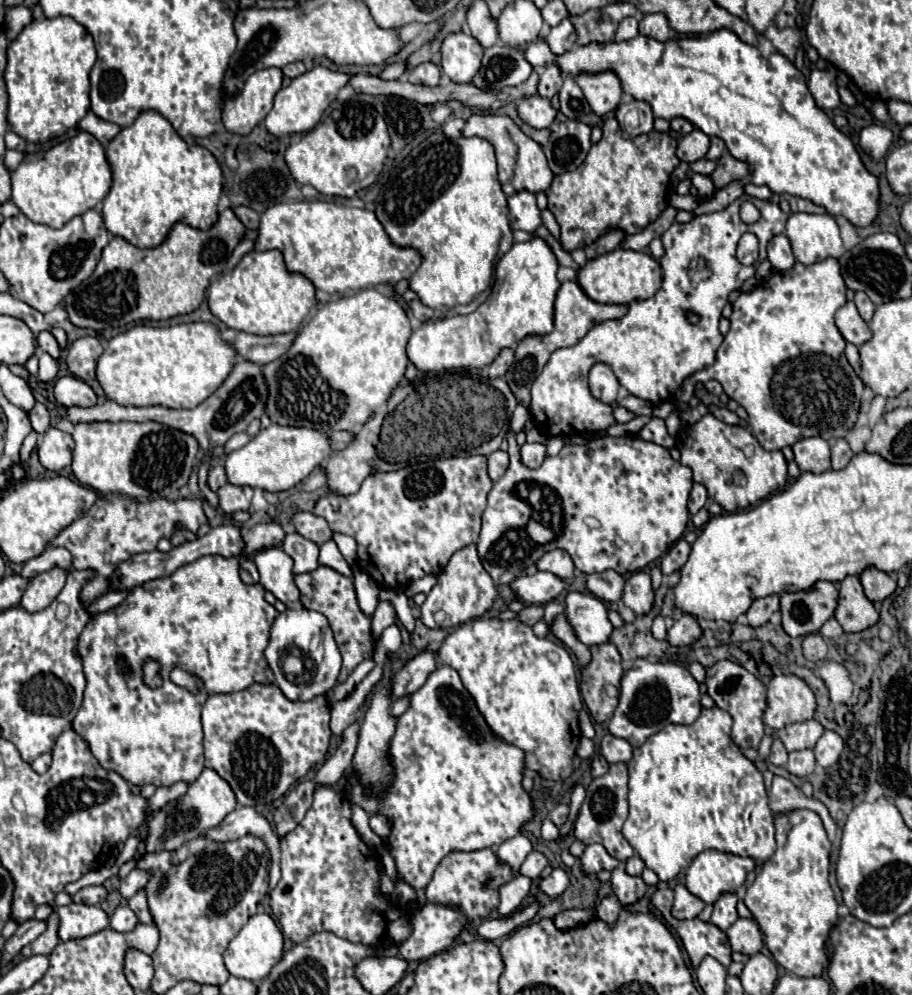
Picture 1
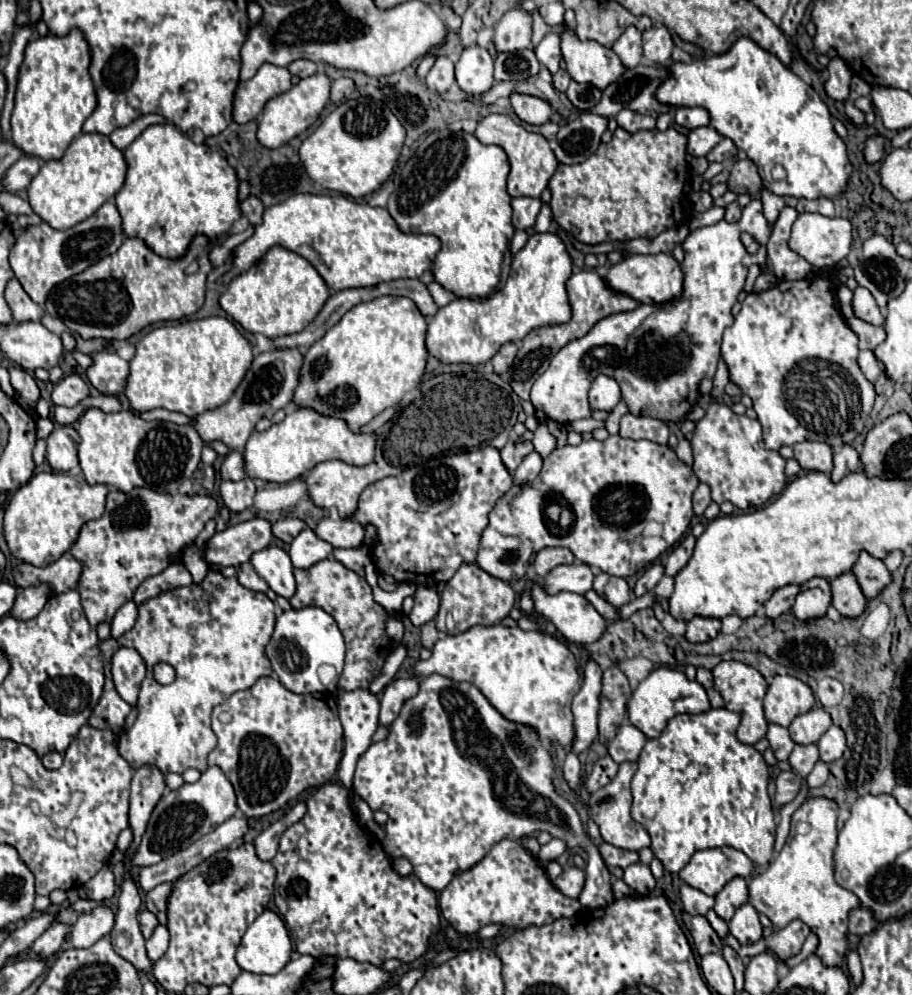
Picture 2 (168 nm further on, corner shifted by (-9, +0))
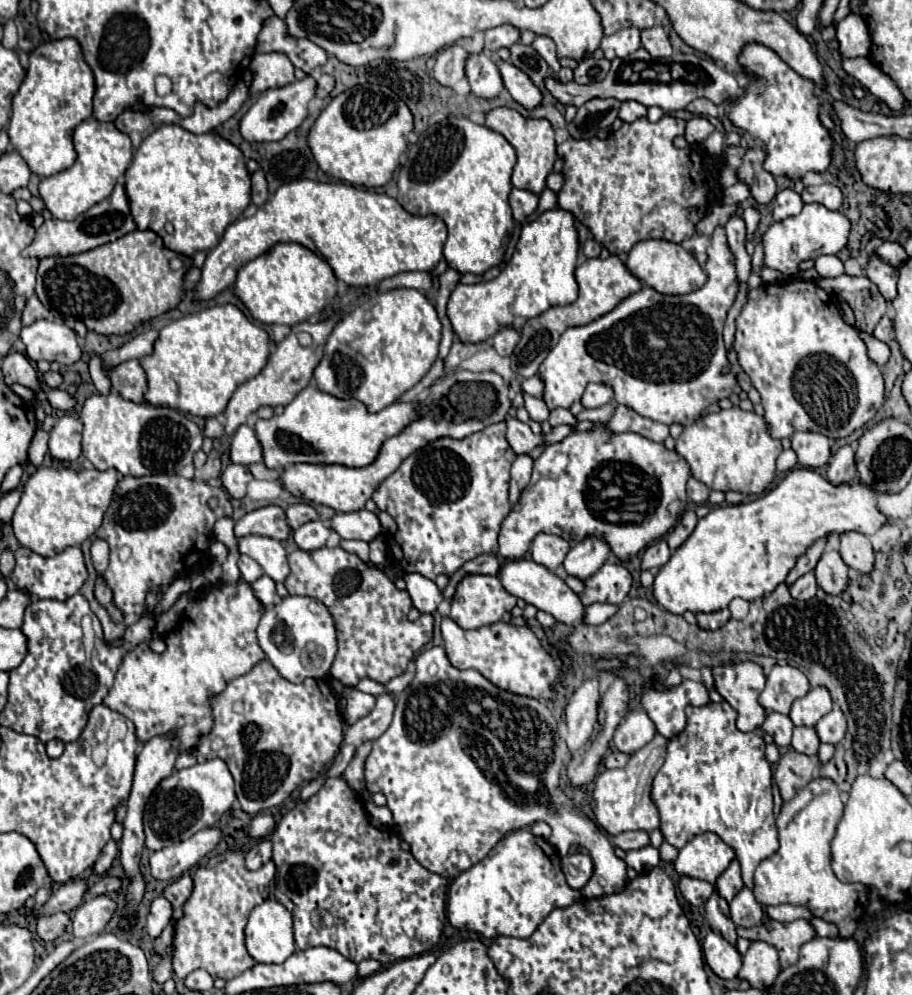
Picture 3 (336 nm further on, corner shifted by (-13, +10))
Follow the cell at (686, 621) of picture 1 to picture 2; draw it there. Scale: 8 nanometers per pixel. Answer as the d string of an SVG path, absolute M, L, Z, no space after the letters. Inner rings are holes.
M693 617L691 621L687 621L687 635L685 635L685 639L689 643L705 643L705 641L711 641L719 633L719 627L721 627L721 621L719 619Z

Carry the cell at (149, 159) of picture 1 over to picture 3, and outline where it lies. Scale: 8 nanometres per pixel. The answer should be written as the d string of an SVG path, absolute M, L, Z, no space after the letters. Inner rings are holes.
M159 125L153 133L149 133L143 139L143 143L135 151L133 161L131 161L131 165L129 165L127 173L125 173L125 191L127 191L127 197L129 197L129 207L131 207L131 215L133 215L135 223L137 223L137 229L141 229L141 231L145 231L145 229L155 231L163 239L167 249L171 249L171 251L175 251L179 255L185 255L185 257L191 257L195 251L209 251L209 249L213 249L219 243L219 239L223 237L223 231L227 229L227 225L237 221L243 215L243 211L247 209L247 205L251 203L251 181L249 181L249 173L247 173L245 157L241 153L241 149L235 147L233 143L229 143L227 139L223 139L217 133L195 135L195 133L191 133L191 131L187 131L187 129L179 127L179 125Z

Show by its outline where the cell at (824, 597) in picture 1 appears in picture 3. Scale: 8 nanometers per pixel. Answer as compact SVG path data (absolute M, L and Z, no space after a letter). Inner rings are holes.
M813 573L801 575L801 577L789 587L789 593L791 593L793 599L801 599L801 601L811 599L811 597L817 593L817 581L815 581L815 575L813 575Z

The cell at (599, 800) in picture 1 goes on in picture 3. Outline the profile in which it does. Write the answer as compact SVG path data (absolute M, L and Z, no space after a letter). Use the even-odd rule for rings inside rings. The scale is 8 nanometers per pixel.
M655 735L649 745L631 755L631 761L623 769L607 769L595 779L593 789L593 813L597 825L601 825L609 835L619 835L625 831L653 831L659 827L659 811L651 799L651 785L657 769L661 769L665 761L665 745L667 739Z

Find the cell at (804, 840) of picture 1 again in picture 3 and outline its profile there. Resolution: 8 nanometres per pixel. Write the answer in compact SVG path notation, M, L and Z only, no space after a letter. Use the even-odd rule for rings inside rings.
M831 779L809 781L777 815L779 849L755 869L755 897L761 905L805 905L819 919L835 923L841 937L851 937L869 905L869 891L861 883L843 883L831 869L831 839L841 819L843 805L839 789ZM861 897L861 899L859 899ZM861 901L861 907L859 907Z

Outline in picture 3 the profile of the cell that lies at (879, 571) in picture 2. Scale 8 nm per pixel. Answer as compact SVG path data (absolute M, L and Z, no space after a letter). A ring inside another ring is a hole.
M857 531L841 533L839 553L843 561L859 573L869 573L873 569L873 547L863 533L857 533Z

